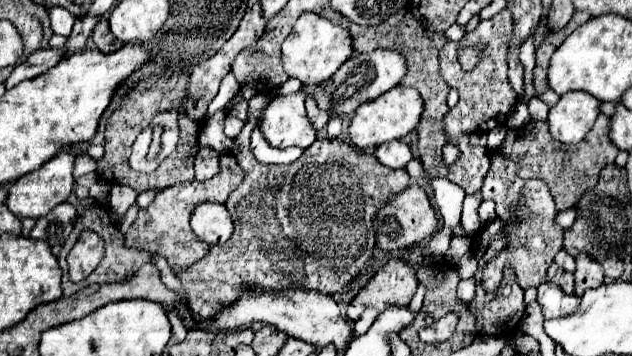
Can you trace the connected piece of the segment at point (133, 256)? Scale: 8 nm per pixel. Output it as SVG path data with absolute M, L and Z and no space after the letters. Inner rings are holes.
M82 210L82 214L78 216L78 220L76 220L76 224L74 224L72 234L70 234L70 236L66 238L66 242L62 244L62 252L60 252L60 256L58 256L58 262L60 262L60 268L62 268L62 272L64 272L64 278L62 278L62 290L64 290L64 296L70 296L70 294L74 294L74 292L82 290L84 286L90 286L92 284L110 284L110 282L122 282L122 280L130 278L130 276L132 276L132 274L134 274L134 272L136 272L142 264L150 262L150 254L148 254L148 252L144 252L144 250L128 248L128 246L124 244L124 236L120 234L120 230L118 230L112 222L100 222L98 214L94 214L94 212L90 212L90 210ZM86 228L88 228L88 230L98 232L98 234L104 238L106 255L96 270L94 270L87 279L79 283L70 282L70 278L68 278L68 266L66 266L66 256L68 256L70 248L76 244L76 240L78 240L78 236L80 236L80 232L82 232L82 230L86 230Z

